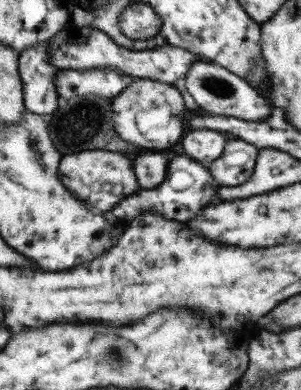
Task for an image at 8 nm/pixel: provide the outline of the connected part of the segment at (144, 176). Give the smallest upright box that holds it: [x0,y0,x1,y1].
[131,153,168,189]

